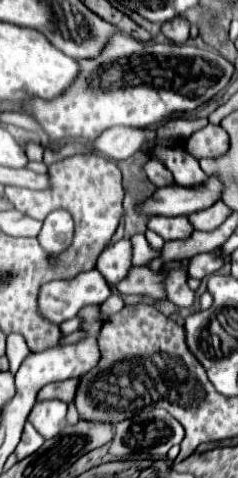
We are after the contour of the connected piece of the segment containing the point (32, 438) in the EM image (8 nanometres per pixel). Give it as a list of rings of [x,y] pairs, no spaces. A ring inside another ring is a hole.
[[[26,422],[22,440],[20,440],[18,448],[16,448],[16,456],[18,456],[18,460],[22,460],[22,458],[34,454],[42,444],[44,444],[44,438],[36,432],[36,428],[34,428],[30,422]]]

